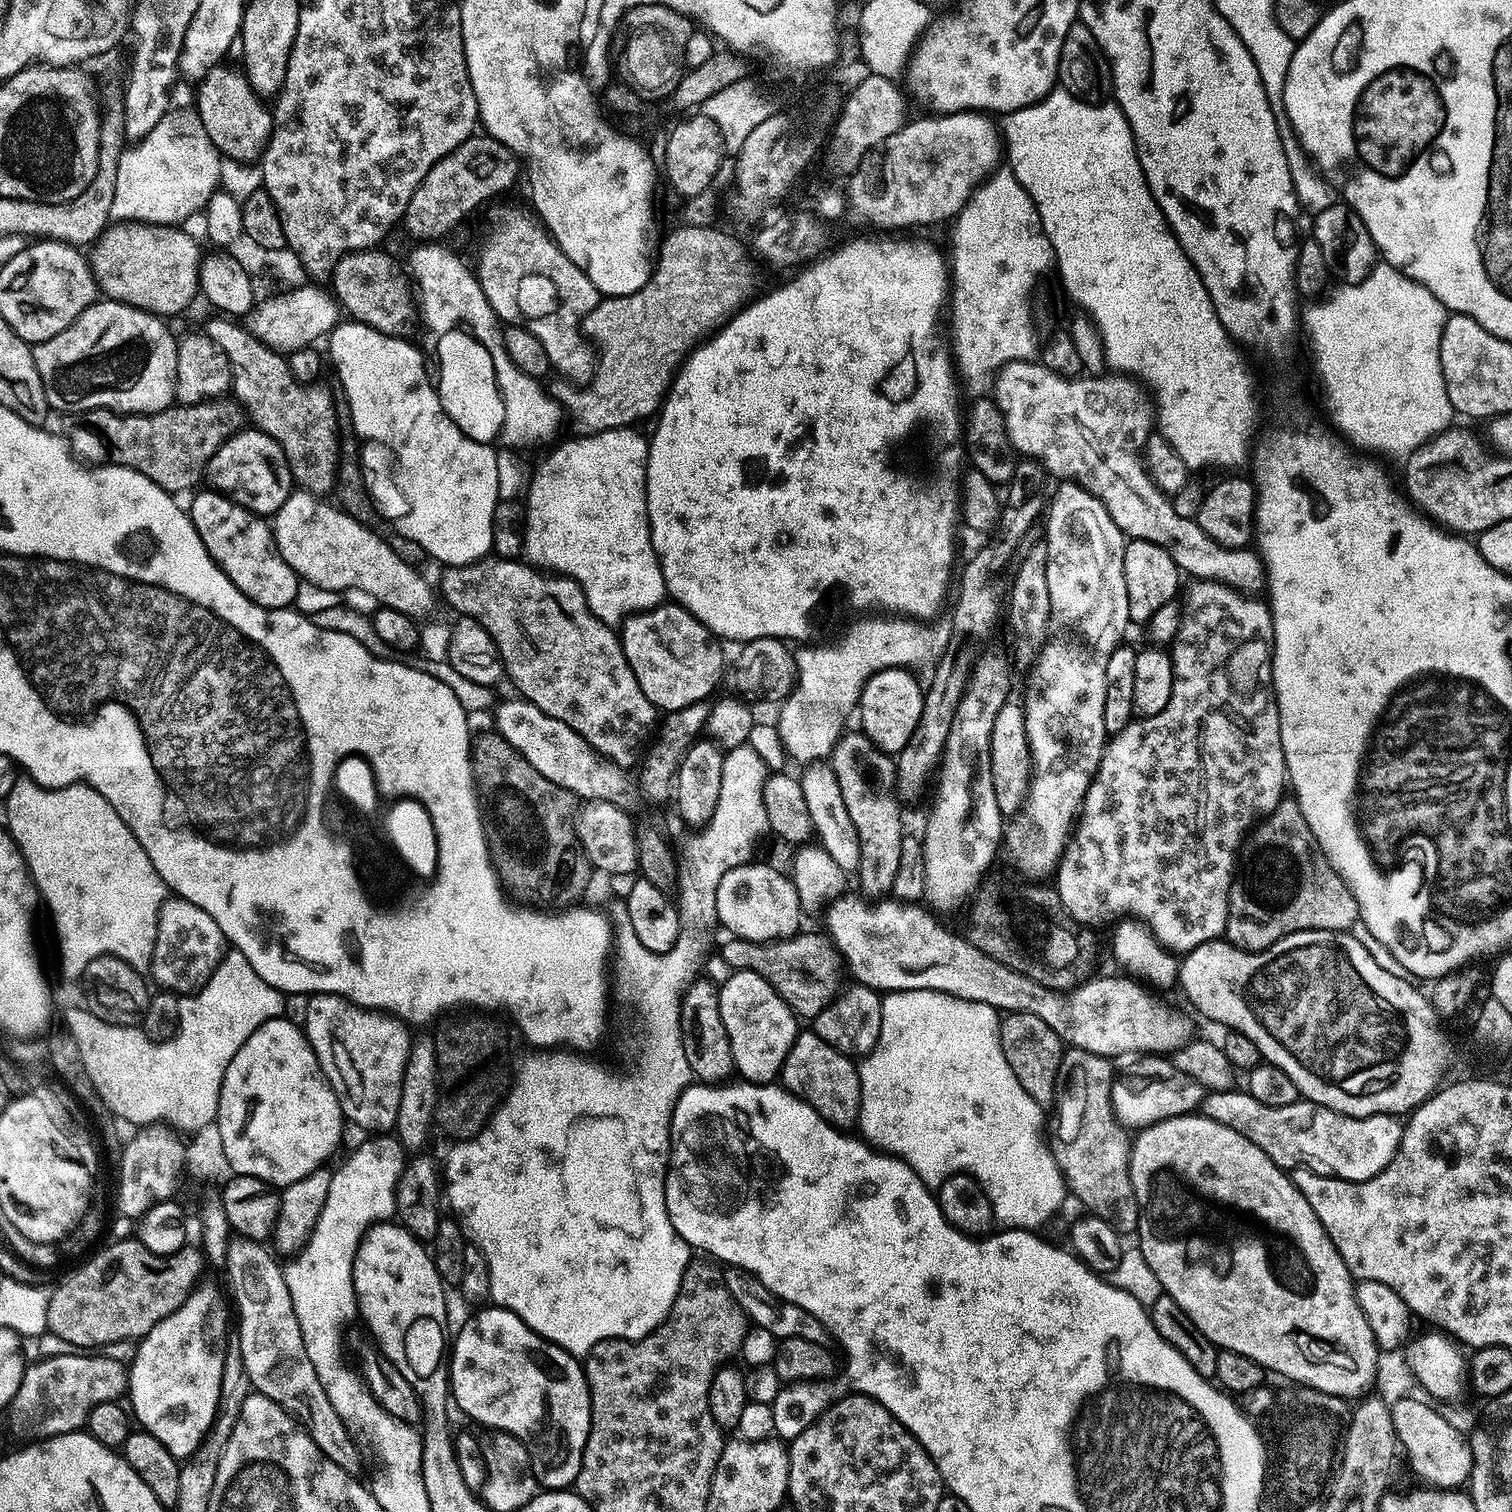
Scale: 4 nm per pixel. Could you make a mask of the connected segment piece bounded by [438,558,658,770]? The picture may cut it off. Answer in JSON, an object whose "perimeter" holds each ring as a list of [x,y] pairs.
{"perimeter":[[[485,558],[473,564],[448,566],[441,572],[444,573],[440,576],[438,592],[443,603],[445,600],[456,614],[469,616],[481,624],[486,634],[494,638],[507,679],[512,679],[523,699],[538,706],[538,710],[550,718],[566,722],[597,756],[616,768],[632,770],[641,763],[658,724],[658,710],[650,698],[642,694],[642,686],[638,686],[638,678],[634,678],[634,670],[630,670],[630,662],[626,662],[624,648],[613,625],[596,617],[578,581],[551,570],[541,570],[520,558]]]}

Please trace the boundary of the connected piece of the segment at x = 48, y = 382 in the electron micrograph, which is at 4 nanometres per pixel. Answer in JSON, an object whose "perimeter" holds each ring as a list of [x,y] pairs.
{"perimeter":[[[97,299],[68,328],[54,338],[32,345],[34,366],[38,366],[38,378],[44,387],[43,399],[60,412],[87,414],[96,408],[108,408],[112,412],[161,412],[173,407],[176,400],[176,346],[177,337],[169,330],[161,317],[123,304],[121,300]]]}

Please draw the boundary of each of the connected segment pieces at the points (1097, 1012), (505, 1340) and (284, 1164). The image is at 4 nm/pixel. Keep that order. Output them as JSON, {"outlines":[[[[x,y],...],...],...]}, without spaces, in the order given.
{"outlines":[[[[841,894],[827,905],[826,932],[839,959],[846,965],[847,971],[848,968],[852,971],[851,979],[857,984],[875,988],[881,994],[906,990],[938,990],[958,998],[986,1002],[986,1006],[1004,1014],[1010,1012],[1034,1014],[1034,1018],[1042,1018],[1042,1022],[1046,1022],[1046,1026],[1050,1026],[1050,1030],[1054,1030],[1054,1034],[1058,1034],[1058,1038],[1063,1040],[1068,1048],[1077,1048],[1109,1058],[1117,1058],[1116,1056],[1122,1055],[1123,1052],[1169,1051],[1168,1053],[1171,1053],[1193,1039],[1194,1033],[1186,1021],[1171,1016],[1162,1005],[1148,998],[1135,979],[1127,975],[1100,976],[1097,980],[1088,978],[1068,991],[1048,989],[1026,978],[1026,974],[1018,974],[1010,970],[1010,966],[1002,966],[1002,962],[994,962],[963,935],[955,936],[950,929],[943,928],[935,920],[937,917],[919,903],[901,902],[895,898],[880,898],[873,902],[860,894],[848,895]]],[[[487,1306],[481,1310],[477,1316],[472,1316],[460,1328],[460,1333],[456,1336],[456,1341],[450,1344],[450,1396],[456,1404],[472,1420],[477,1420],[480,1424],[485,1424],[488,1430],[498,1432],[508,1432],[514,1438],[520,1439],[528,1448],[529,1458],[531,1460],[531,1470],[536,1477],[539,1487],[544,1490],[568,1490],[575,1485],[580,1467],[584,1465],[584,1447],[588,1431],[592,1429],[592,1411],[590,1410],[590,1394],[588,1393],[588,1379],[584,1376],[584,1370],[581,1361],[575,1356],[571,1356],[566,1350],[562,1350],[557,1344],[552,1344],[544,1340],[518,1318],[508,1308],[497,1308]]],[[[281,1018],[267,1020],[262,1026],[258,1026],[258,1030],[254,1030],[254,1034],[250,1034],[250,1038],[246,1038],[246,1042],[238,1050],[238,1054],[234,1054],[234,1058],[230,1058],[230,1066],[226,1066],[226,1074],[222,1078],[215,1122],[218,1130],[221,1131],[223,1149],[226,1152],[226,1158],[230,1160],[230,1166],[235,1175],[253,1176],[259,1180],[265,1180],[270,1185],[283,1186],[306,1178],[306,1174],[310,1174],[315,1168],[325,1167],[326,1162],[332,1156],[332,1151],[340,1144],[340,1135],[344,1132],[344,1124],[346,1125],[346,1112],[343,1107],[340,1109],[340,1100],[336,1097],[335,1090],[328,1085],[328,1080],[324,1077],[323,1070],[320,1069],[320,1060],[316,1057],[311,1042],[304,1037],[303,1030],[298,1025],[291,1024],[288,1018]]]]}

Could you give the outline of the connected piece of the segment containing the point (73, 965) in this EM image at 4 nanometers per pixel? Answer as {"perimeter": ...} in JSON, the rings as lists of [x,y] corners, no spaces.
{"perimeter":[[[27,778],[17,779],[2,808],[8,815],[6,831],[24,856],[39,899],[52,911],[52,928],[60,947],[60,972],[68,980],[87,973],[90,962],[99,956],[117,956],[130,967],[148,970],[156,946],[160,908],[166,899],[164,879],[154,870],[154,862],[142,850],[138,838],[118,818],[114,806],[98,790],[77,782],[65,788],[41,788]]]}

